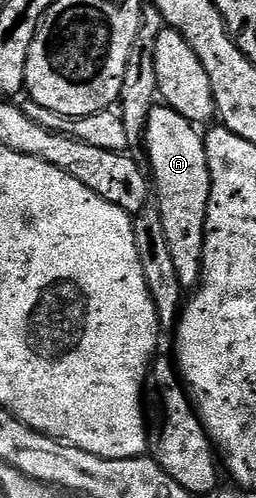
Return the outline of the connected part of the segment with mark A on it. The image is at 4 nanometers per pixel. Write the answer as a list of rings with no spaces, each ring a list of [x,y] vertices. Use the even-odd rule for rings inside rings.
[[[155,105],[147,113],[144,124],[145,151],[150,158],[148,171],[156,188],[156,203],[157,199],[159,203],[156,209],[162,218],[164,234],[168,236],[168,250],[172,253],[183,288],[193,289],[202,282],[206,214],[210,200],[210,170],[203,132],[171,107]]]

